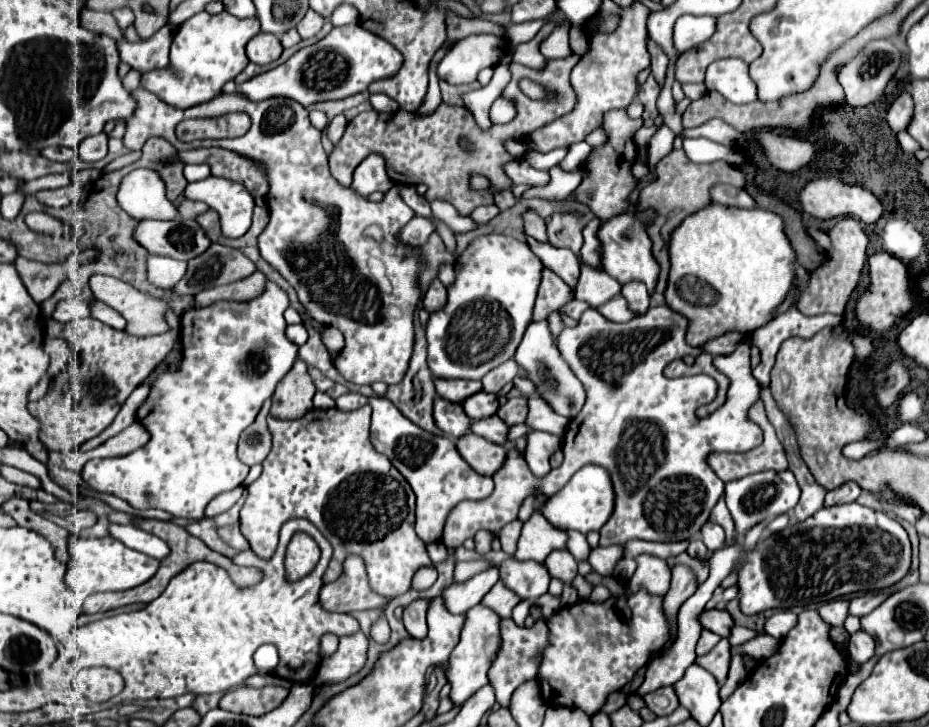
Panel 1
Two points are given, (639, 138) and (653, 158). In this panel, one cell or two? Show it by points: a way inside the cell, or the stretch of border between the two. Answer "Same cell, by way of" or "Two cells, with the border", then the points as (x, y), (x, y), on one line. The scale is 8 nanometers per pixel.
Two cells, with the border (647, 147), (650, 138), (654, 136), (654, 132), (662, 125)

